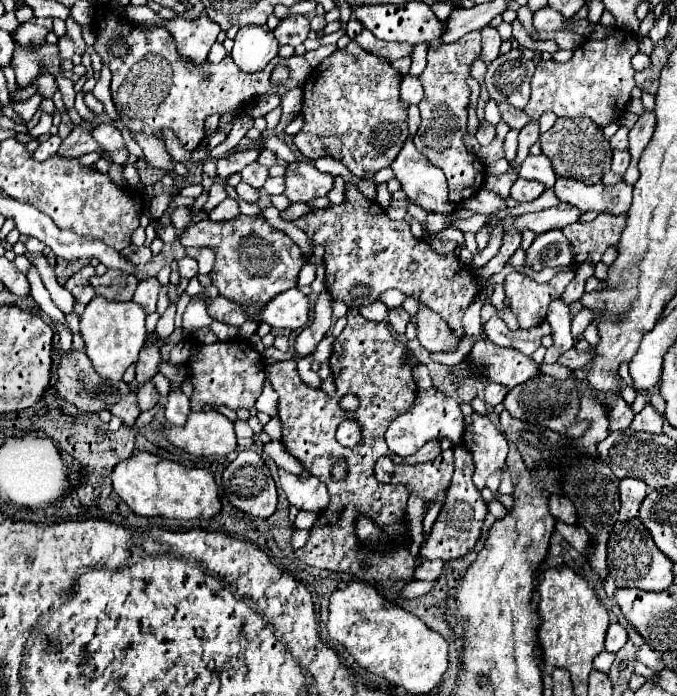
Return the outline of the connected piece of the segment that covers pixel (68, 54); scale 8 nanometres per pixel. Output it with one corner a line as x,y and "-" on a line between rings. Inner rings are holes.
68,34
58,38
58,48
60,48
62,58
72,58
74,56
74,42
72,42
72,38

